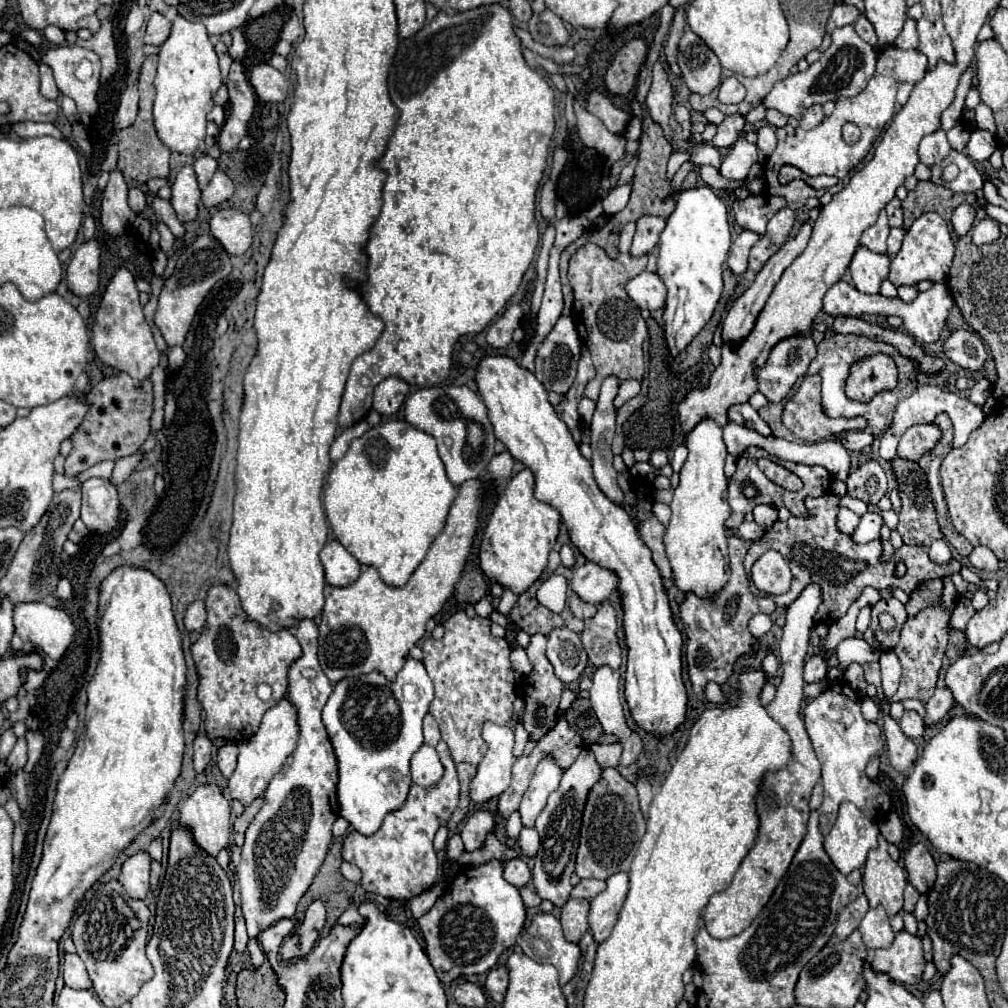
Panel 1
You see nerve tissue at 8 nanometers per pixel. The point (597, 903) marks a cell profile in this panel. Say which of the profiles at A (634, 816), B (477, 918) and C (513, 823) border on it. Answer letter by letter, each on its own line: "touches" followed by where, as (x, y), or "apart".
A: touches (615, 873)
B: apart
C: apart

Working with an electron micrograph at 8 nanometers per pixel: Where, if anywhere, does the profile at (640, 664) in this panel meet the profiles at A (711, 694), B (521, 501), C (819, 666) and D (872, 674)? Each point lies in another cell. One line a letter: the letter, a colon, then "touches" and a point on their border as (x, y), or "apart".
A: apart
B: touches (539, 499)
C: apart
D: apart

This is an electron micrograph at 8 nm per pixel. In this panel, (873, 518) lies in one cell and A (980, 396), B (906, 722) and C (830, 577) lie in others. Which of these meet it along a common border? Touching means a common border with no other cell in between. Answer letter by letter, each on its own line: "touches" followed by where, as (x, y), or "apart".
A: apart
B: apart
C: touches (863, 543)

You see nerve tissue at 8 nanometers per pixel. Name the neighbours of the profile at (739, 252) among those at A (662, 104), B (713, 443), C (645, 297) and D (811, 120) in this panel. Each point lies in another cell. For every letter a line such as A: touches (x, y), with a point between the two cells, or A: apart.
A: apart
B: apart
C: apart
D: apart

